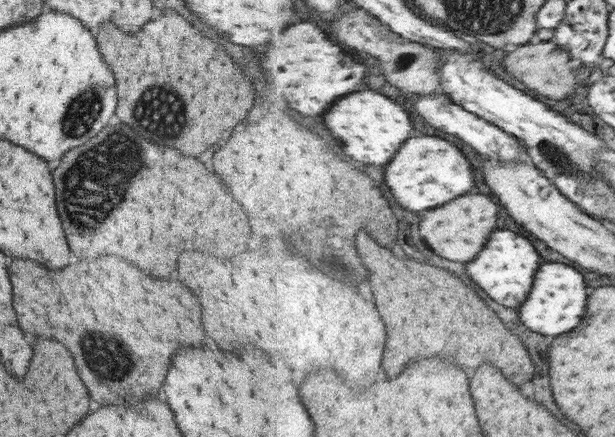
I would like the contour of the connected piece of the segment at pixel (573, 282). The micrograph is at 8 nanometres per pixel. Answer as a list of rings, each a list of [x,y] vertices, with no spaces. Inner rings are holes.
[[[542,263],[540,270],[535,274],[534,290],[530,291],[527,301],[518,308],[521,321],[530,331],[548,334],[548,336],[560,336],[576,326],[582,324],[580,318],[586,316],[586,304],[588,304],[588,286],[584,276],[576,270],[576,267],[564,263]]]

